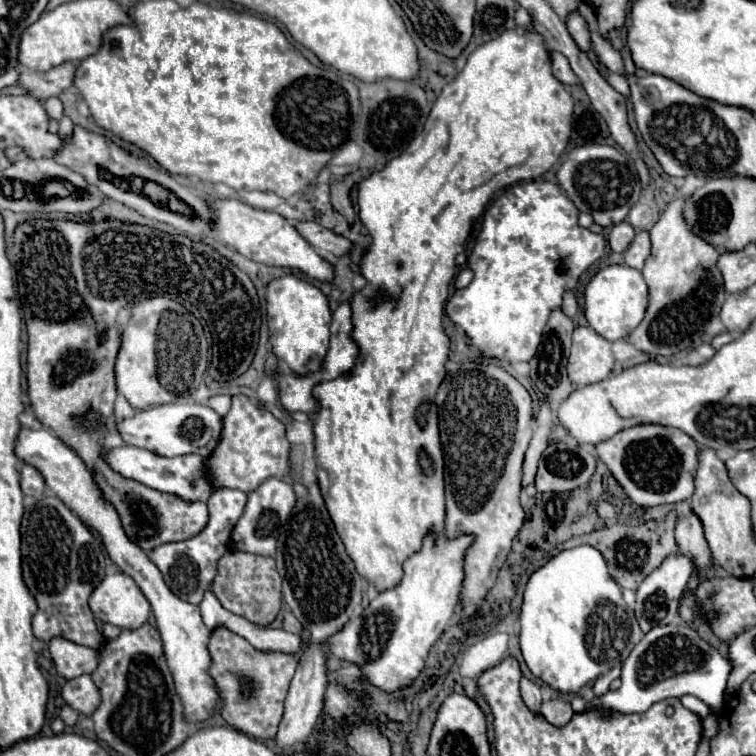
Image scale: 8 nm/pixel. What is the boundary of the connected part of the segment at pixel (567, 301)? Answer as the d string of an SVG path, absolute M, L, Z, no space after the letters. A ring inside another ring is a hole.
M567 291L565 297L563 297L563 313L565 313L569 319L573 319L575 313L577 313L577 301L575 301L573 291Z

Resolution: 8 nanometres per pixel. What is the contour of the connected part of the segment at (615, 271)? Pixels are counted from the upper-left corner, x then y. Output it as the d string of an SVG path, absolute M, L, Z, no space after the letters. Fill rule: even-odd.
M609 265L601 269L585 289L585 317L589 325L607 341L625 339L645 317L649 289L641 271L627 265Z

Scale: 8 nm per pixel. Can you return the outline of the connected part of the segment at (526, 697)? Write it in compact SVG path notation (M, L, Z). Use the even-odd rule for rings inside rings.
M527 677L521 679L521 697L523 697L523 703L527 705L527 709L535 715L539 715L539 707L541 707L541 691L539 687L529 681Z

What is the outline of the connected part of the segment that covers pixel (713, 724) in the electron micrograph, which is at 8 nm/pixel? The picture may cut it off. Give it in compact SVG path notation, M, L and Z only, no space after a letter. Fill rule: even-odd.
M711 713L703 719L703 737L713 739L717 735L717 731L719 731L719 723L717 723L717 717Z

